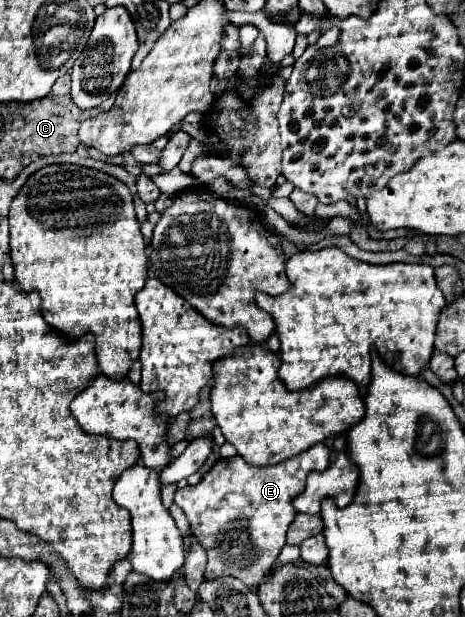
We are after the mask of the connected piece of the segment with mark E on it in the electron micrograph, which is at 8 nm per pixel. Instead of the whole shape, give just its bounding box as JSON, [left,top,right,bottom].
[175,444,329,590]

